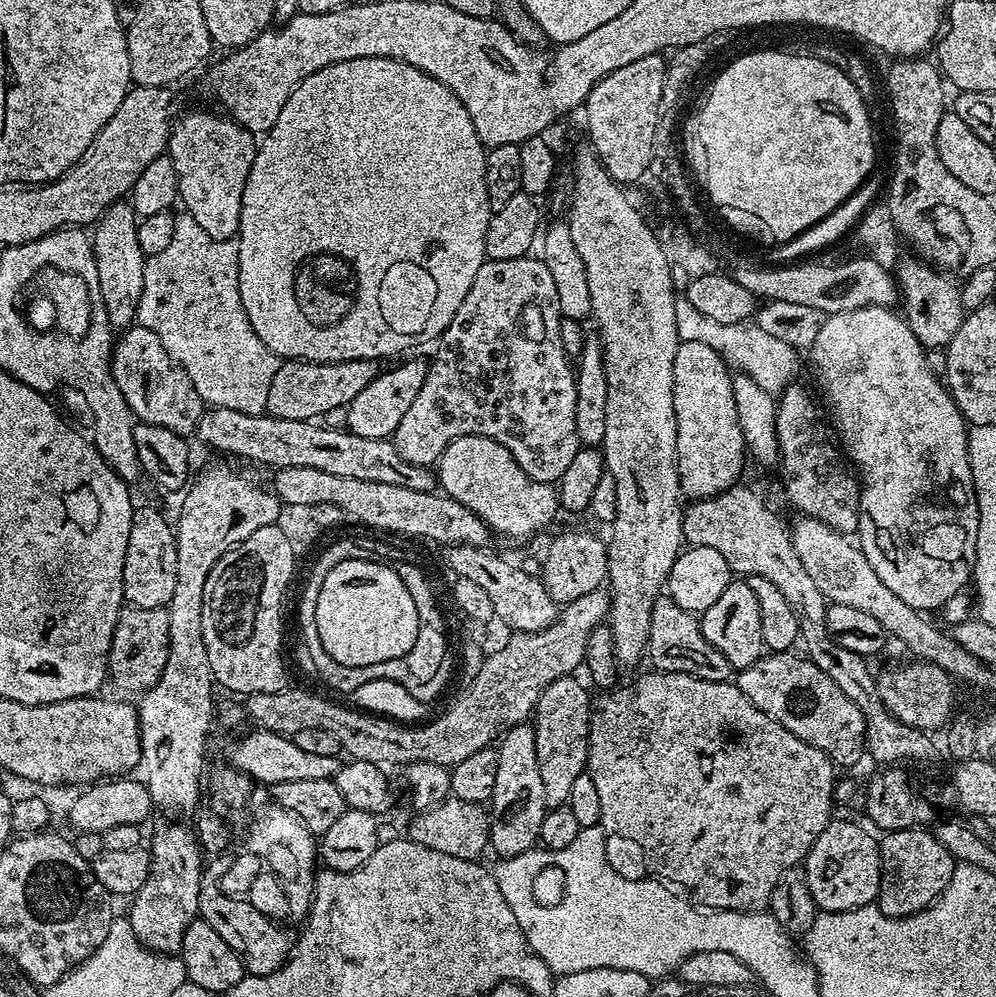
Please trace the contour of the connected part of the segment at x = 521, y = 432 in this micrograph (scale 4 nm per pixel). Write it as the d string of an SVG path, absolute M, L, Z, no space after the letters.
M531 255L519 256L513 260L485 259L478 274L474 274L474 286L470 286L470 294L466 294L466 298L462 298L462 306L458 306L458 314L454 314L450 326L442 333L435 345L436 353L430 356L426 382L422 382L422 390L418 390L414 403L410 406L410 410L406 410L406 415L403 416L402 422L398 422L398 430L394 433L394 443L398 454L402 454L402 458L406 458L406 462L432 466L439 461L446 446L450 446L450 442L454 442L454 438L485 436L506 446L506 450L510 450L510 454L514 454L518 466L522 466L522 470L526 470L526 474L530 474L530 478L534 478L534 482L555 485L562 478L562 474L566 474L566 469L574 459L574 454L578 454L578 450L582 446L578 430L575 429L574 418L576 378L570 357L562 346L562 334L560 333L562 317L558 302L558 286L554 286L554 278L548 267L544 265L543 259L532 259Z

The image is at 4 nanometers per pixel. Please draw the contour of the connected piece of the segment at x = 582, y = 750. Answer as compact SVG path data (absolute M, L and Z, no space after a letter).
M571 675L550 682L534 709L538 770L542 774L542 786L546 786L546 798L552 806L567 805L570 786L574 786L578 774L588 767L588 731L592 725L594 700L576 679Z

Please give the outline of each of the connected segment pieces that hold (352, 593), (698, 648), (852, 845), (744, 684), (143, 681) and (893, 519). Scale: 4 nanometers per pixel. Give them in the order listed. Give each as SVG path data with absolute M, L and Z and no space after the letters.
M372 558L338 562L338 566L326 574L322 590L318 590L317 622L318 638L322 638L326 654L330 654L330 658L342 666L374 666L374 662L398 658L406 654L410 646L414 646L414 638L418 638L420 629L410 590L402 586L402 578L398 578L395 567Z
M661 594L654 602L654 610L650 610L650 638L646 656L649 661L652 659L651 667L657 672L681 672L710 682L725 682L734 672L726 657L706 642L697 613L682 610L682 606L666 594Z
M833 818L818 834L814 846L802 861L810 894L820 912L845 912L867 908L880 894L880 845L860 824Z
M787 651L761 656L758 662L735 673L736 687L742 690L742 694L746 694L746 698L750 698L750 702L754 702L754 706L758 706L758 710L762 710L767 716L786 726L786 730L790 730L810 746L825 752L833 765L858 763L860 755L863 757L866 752L862 710L858 710L858 706L854 706L854 702L850 702L850 698L846 698L846 694L838 690L836 683L826 674L822 674L822 670L818 670L818 666L814 666L811 660L803 655L800 655L801 657L792 655L796 654Z
M125 606L114 626L108 651L108 676L124 692L143 694L158 682L170 650L170 618L167 607L133 608Z
M873 304L862 310L831 313L825 319L828 321L815 329L816 336L810 345L810 352L812 352L812 368L816 371L817 382L820 383L820 392L824 395L829 410L832 411L831 423L834 428L834 423L836 423L835 431L838 433L839 443L854 468L854 463L856 463L855 471L858 473L860 483L860 523L858 525L860 549L866 554L870 566L874 566L874 574L878 574L878 578L882 578L882 582L886 582L886 586L890 586L890 590L894 590L894 594L898 594L898 598L902 598L906 606L929 610L928 608L940 608L943 604L950 603L967 584L969 587L976 563L980 511L976 501L974 478L970 474L969 425L964 415L958 410L952 393L942 383L941 377L935 376L930 370L926 350L918 342L914 330L910 330L907 319L900 314L895 316L894 313L892 308L879 308Z

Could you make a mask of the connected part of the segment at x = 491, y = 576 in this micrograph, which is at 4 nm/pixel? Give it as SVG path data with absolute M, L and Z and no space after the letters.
M454 544L447 549L448 564L459 578L470 578L477 586L482 586L494 602L494 614L499 623L504 623L512 632L541 632L557 618L558 605L546 590L539 575L531 576L524 568L495 556L488 548L475 548L469 544Z

